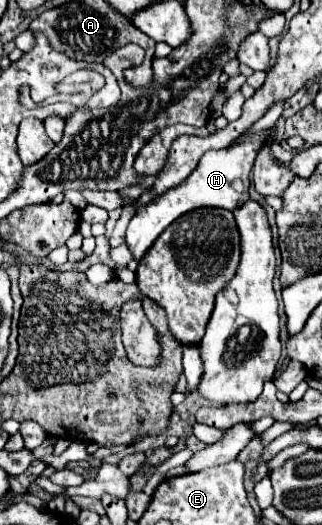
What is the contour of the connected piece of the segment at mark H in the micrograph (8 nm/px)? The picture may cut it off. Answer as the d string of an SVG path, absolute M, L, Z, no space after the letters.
M276 125L262 129L254 135L244 135L242 141L238 141L226 149L208 151L200 159L200 163L192 171L192 175L186 181L182 181L182 185L168 189L166 193L154 197L154 201L148 201L146 205L142 205L142 209L136 209L136 215L132 217L128 231L126 231L126 243L128 243L130 251L134 253L134 259L140 261L144 257L144 253L152 247L152 243L158 239L158 235L180 215L194 211L198 207L218 207L218 209L232 211L238 205L242 205L248 199L248 187L250 187L248 177L250 177L250 169L254 165L254 159L256 159L258 151L266 145L272 145L274 139L276 139Z

